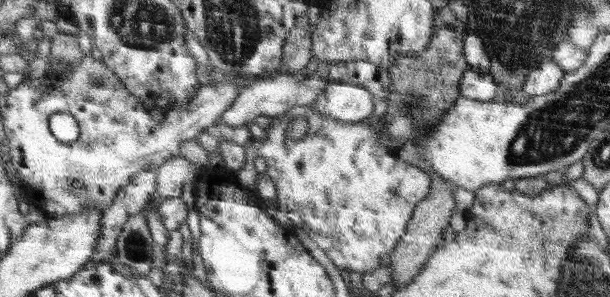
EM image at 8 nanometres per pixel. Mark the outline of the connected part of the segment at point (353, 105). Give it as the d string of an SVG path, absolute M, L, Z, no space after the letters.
M330 82L324 93L309 105L324 117L356 123L373 114L373 95L357 83Z

